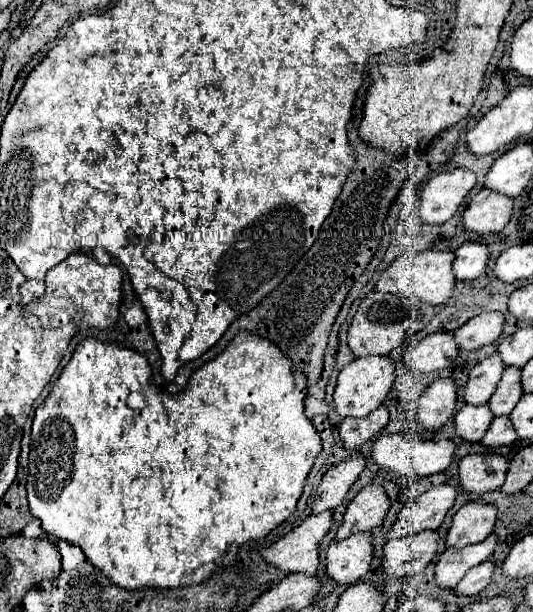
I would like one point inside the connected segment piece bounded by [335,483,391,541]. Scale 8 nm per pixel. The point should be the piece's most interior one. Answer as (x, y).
(367, 511)

